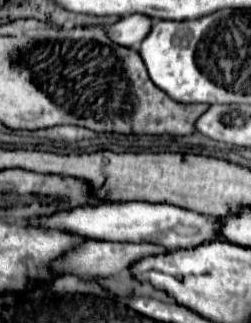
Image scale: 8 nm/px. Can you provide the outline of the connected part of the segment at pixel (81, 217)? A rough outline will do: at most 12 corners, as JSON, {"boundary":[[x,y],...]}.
{"boundary":[[102,203],[30,219],[88,239],[190,249],[222,221],[174,205]]}

